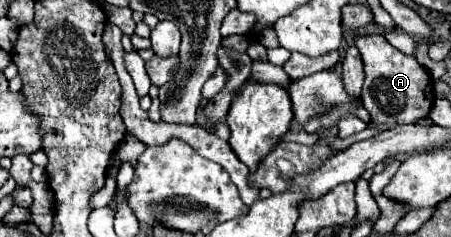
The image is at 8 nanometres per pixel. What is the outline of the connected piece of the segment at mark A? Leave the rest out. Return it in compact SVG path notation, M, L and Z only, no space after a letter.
M363 35L355 39L357 49L361 51L365 65L365 85L361 91L361 101L367 107L371 127L397 127L417 123L419 119L427 119L435 95L433 95L433 79L427 69L417 61L417 57L407 55L395 49L383 35Z

